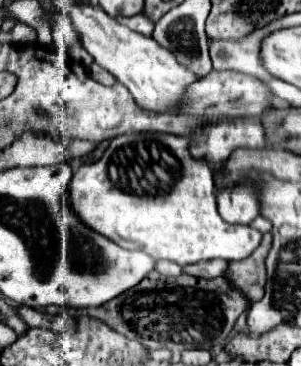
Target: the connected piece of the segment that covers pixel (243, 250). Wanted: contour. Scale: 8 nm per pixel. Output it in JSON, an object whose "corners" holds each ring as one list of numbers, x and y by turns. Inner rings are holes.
{"corners":[[130,133,114,137,100,161,74,173,70,199,80,219,94,231,114,243,134,243,154,259,170,259,182,267,218,257,238,261,262,241,260,231,226,223,220,217,212,171,188,155,188,143,180,135]]}

